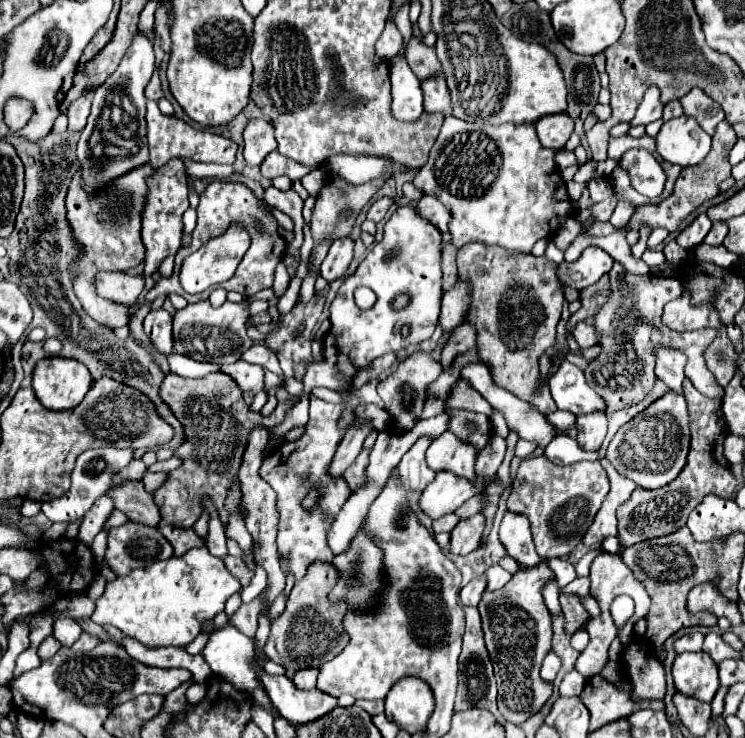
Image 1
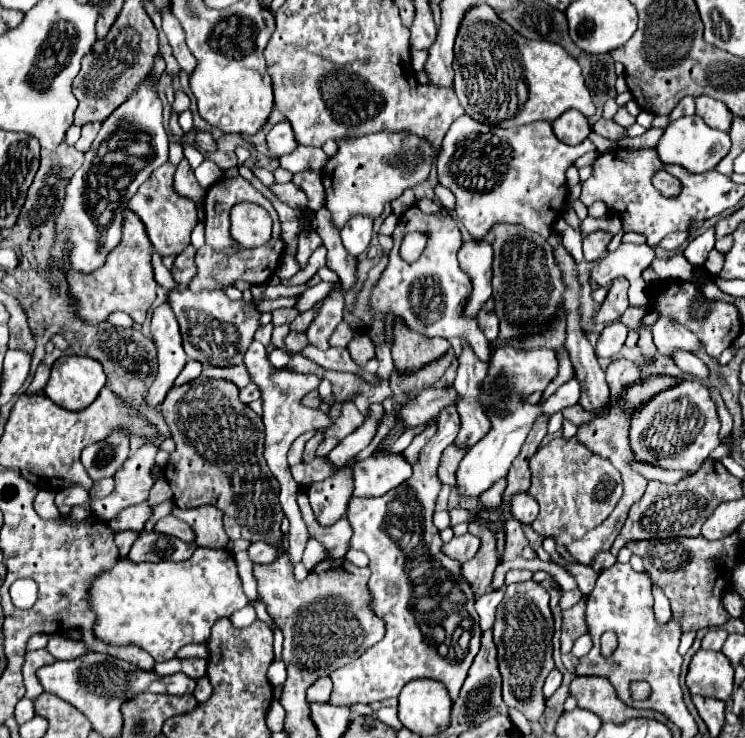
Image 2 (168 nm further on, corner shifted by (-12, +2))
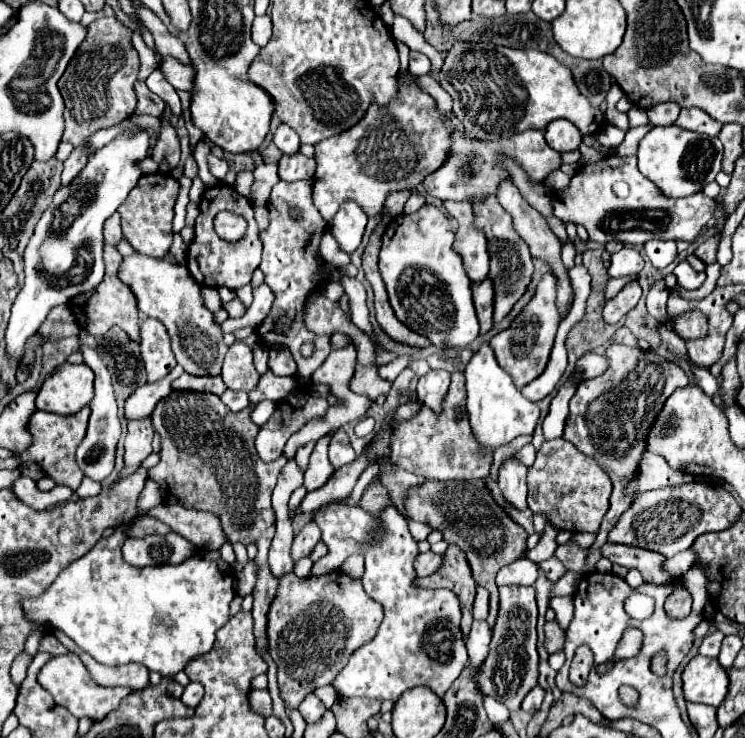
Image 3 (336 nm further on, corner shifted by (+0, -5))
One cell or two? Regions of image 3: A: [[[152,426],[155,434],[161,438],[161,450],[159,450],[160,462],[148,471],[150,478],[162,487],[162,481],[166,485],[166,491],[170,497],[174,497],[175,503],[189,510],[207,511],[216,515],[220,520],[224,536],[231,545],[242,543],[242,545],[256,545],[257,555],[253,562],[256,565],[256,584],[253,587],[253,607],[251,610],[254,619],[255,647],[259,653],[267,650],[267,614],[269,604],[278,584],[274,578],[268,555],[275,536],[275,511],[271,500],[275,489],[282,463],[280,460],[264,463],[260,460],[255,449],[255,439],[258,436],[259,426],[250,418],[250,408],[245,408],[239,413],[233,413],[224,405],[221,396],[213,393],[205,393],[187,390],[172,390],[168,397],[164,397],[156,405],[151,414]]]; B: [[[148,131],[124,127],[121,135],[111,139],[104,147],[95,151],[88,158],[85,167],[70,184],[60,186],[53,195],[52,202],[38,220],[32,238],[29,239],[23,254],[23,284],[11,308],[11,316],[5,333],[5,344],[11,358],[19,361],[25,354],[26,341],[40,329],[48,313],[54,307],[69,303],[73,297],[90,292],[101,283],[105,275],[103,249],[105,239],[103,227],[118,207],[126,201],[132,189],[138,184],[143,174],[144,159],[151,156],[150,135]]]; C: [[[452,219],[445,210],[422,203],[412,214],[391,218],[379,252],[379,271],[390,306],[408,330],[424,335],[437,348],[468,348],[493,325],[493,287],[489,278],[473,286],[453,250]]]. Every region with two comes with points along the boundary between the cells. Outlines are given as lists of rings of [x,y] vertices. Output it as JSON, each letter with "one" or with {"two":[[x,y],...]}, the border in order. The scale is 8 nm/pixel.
{"A":"one","B":"one","C":{"two":[[472,285],[470,287],[472,304],[478,321],[479,334]]}}

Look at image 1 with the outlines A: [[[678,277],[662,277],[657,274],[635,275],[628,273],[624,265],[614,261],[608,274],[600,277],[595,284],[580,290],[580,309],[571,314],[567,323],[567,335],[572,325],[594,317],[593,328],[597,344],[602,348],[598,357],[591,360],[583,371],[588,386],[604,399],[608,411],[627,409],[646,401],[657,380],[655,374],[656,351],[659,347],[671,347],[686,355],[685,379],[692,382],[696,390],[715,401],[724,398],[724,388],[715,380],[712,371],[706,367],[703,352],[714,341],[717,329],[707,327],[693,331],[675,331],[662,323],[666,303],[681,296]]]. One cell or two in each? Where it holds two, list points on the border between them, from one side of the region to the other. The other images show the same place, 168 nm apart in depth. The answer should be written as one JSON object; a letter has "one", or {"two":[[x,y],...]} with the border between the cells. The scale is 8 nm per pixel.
{"A":{"two":[[608,274],[606,299],[593,316]]}}

